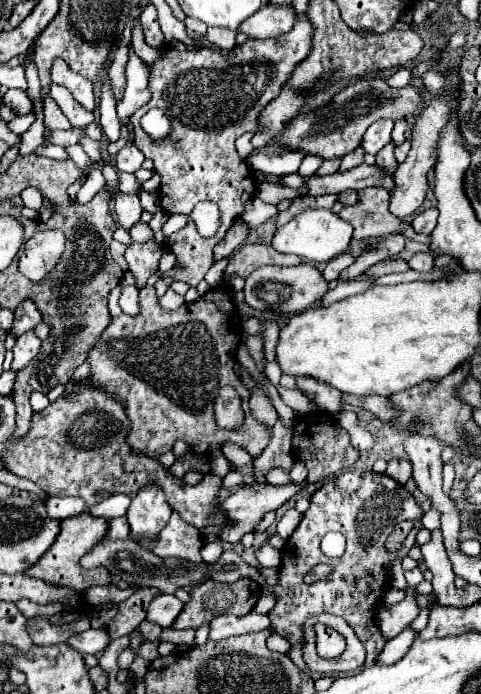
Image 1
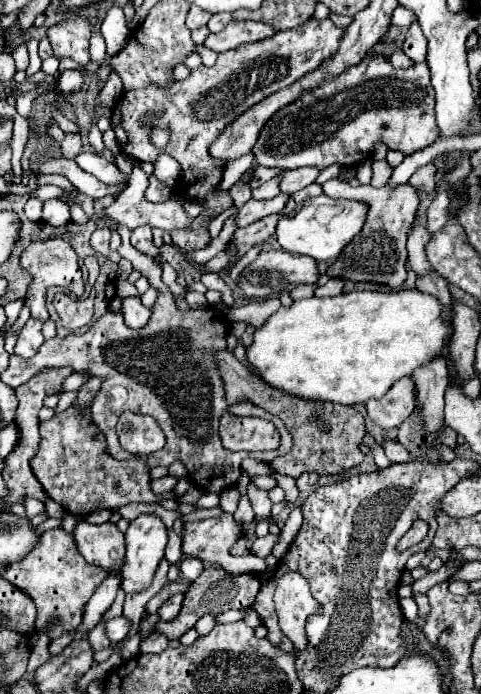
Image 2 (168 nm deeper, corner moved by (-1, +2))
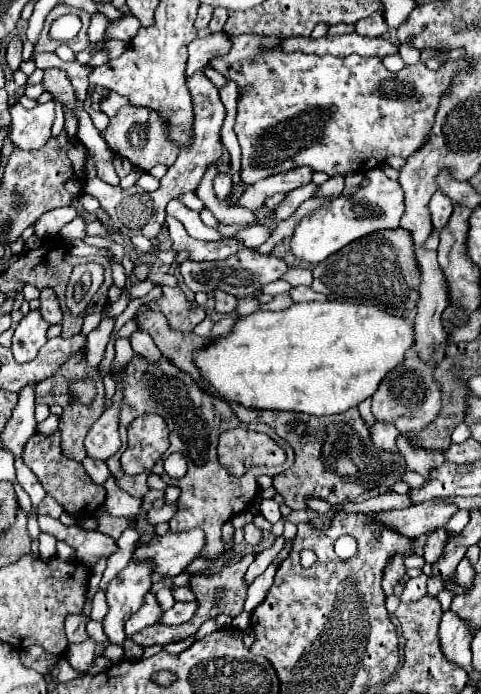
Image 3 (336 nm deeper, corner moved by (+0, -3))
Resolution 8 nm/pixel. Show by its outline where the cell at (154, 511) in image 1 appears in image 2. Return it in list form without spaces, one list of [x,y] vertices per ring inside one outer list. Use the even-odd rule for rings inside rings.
[[[143,514],[129,524],[125,538],[127,538],[127,554],[121,566],[121,590],[125,594],[137,594],[151,584],[155,576],[155,568],[163,560],[165,546],[167,546],[167,528],[161,522],[161,518],[157,518],[155,514]]]

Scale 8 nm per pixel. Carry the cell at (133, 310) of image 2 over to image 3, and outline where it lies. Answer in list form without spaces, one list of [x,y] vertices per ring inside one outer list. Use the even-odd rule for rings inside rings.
[[[136,329],[132,335],[130,335],[130,341],[132,341],[132,349],[134,353],[138,355],[144,355],[146,359],[150,361],[158,361],[160,359],[160,349],[154,345],[154,339],[150,337],[150,333],[142,331],[142,329]]]

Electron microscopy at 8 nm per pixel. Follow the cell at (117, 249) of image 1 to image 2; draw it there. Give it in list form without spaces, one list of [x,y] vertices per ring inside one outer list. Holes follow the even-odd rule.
[[[99,224],[99,227],[91,236],[90,244],[92,248],[97,252],[101,252],[101,254],[108,257],[112,262],[118,263],[122,257],[117,251],[115,252],[110,248],[110,229],[103,226],[103,224]]]

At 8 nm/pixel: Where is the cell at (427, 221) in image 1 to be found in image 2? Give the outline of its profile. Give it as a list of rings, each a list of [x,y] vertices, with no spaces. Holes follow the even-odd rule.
[[[441,188],[437,192],[437,198],[433,200],[433,204],[427,210],[427,230],[431,234],[439,232],[449,222],[449,202],[451,202],[449,192]]]

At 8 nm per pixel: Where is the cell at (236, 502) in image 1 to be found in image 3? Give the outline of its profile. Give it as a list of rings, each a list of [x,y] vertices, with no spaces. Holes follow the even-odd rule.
[[[202,529],[190,531],[172,531],[164,535],[154,535],[146,545],[138,547],[132,559],[152,559],[154,571],[166,577],[180,575],[204,549],[206,539]]]

